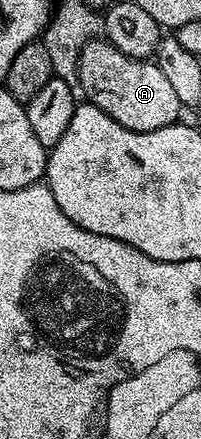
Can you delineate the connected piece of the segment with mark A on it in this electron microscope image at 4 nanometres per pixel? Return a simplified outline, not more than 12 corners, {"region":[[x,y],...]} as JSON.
{"region":[[104,37],[78,61],[80,94],[127,129],[177,122],[156,62]]}

